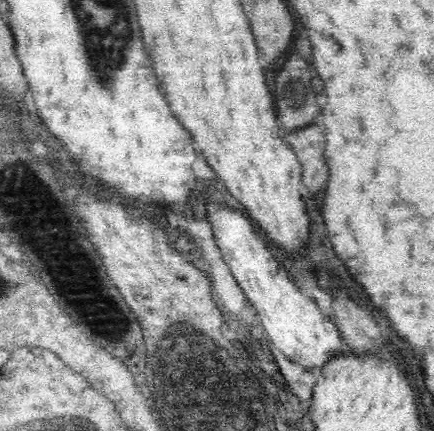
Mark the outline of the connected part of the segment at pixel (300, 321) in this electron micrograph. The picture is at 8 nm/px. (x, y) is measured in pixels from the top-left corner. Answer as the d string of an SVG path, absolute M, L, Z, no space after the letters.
M217 200L207 204L210 229L217 240L226 264L250 304L256 308L266 334L272 339L274 348L292 362L302 366L306 372L319 372L334 359L344 355L341 332L335 321L326 317L314 301L300 292L293 280L274 255L270 247L258 237L254 225L240 211L223 207Z

